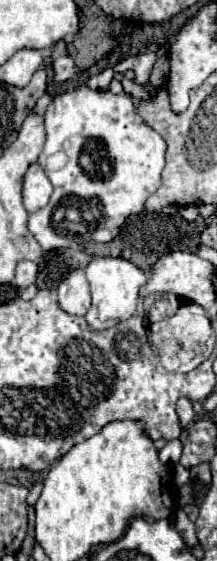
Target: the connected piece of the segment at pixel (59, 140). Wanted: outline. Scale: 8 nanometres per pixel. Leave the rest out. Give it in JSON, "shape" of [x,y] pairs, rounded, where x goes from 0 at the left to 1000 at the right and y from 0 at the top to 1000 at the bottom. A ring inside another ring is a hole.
{"shape":[[[392,152],[263,169],[198,205],[198,223],[207,258],[180,294],[217,308],[244,344],[217,369],[134,383],[124,408],[207,447],[336,433],[373,440],[401,430],[493,433],[530,426],[576,390],[650,380],[677,351],[742,333],[760,251],[659,219],[585,166],[521,169]],[[392,255],[401,269],[419,269],[401,298],[373,294]],[[263,373],[300,376],[281,394],[244,387]]]}

